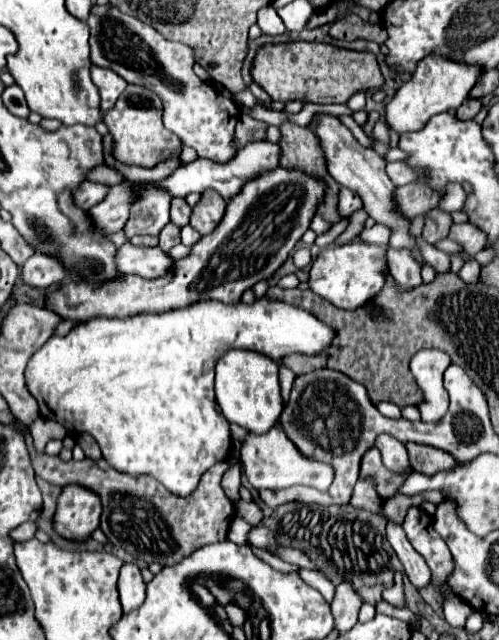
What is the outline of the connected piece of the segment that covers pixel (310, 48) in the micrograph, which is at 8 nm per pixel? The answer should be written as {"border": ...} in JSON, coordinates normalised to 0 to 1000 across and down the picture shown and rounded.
{"border":[[[567,66],[567,69],[519,72],[503,106],[503,122],[543,150],[543,156],[567,156],[567,159],[603,156],[603,159],[635,159],[635,163],[695,163],[695,156],[711,144],[768,134],[760,100],[743,81],[711,81],[711,78],[691,78],[639,66]]]}

